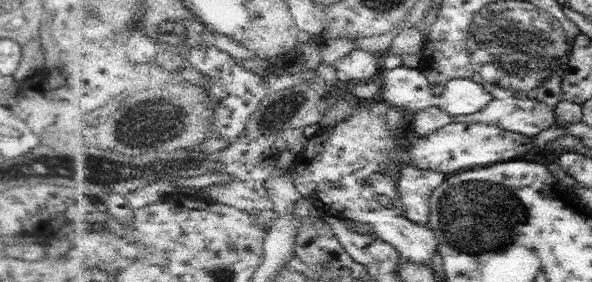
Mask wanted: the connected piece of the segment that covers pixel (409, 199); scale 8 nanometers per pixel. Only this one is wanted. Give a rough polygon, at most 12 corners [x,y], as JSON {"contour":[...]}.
{"contour":[[407,162],[399,189],[408,217],[431,223],[449,175]]}

